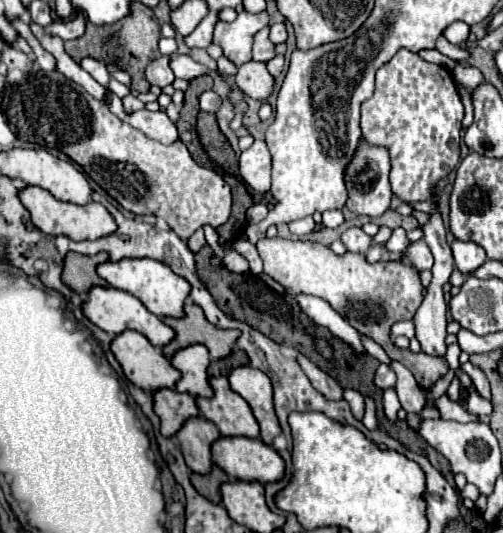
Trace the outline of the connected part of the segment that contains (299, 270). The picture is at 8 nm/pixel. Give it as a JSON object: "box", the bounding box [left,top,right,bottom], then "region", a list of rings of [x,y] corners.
{"box":[256,238,448,388],"region":[[[262,238],[256,244],[258,254],[264,262],[264,272],[272,276],[292,294],[312,294],[326,300],[350,326],[360,334],[380,344],[392,360],[402,362],[416,378],[422,388],[430,388],[448,370],[444,358],[432,358],[426,354],[412,354],[410,350],[398,350],[390,342],[390,326],[398,320],[412,318],[422,302],[420,272],[406,260],[388,260],[370,264],[364,254],[346,252],[344,256],[334,254],[328,246],[310,240],[284,240],[284,238]]]}

